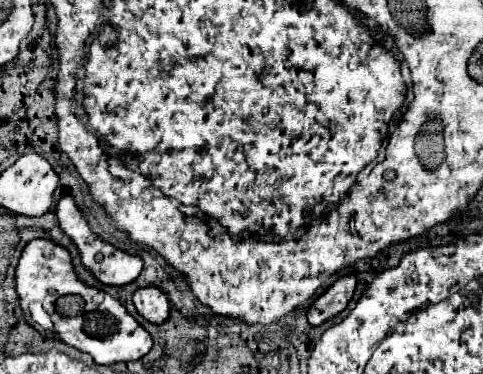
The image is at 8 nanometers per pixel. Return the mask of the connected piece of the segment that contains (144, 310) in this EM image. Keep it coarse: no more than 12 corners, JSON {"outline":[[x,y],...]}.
{"outline":[[155,286],[133,294],[137,312],[151,324],[169,316],[169,300]]}

